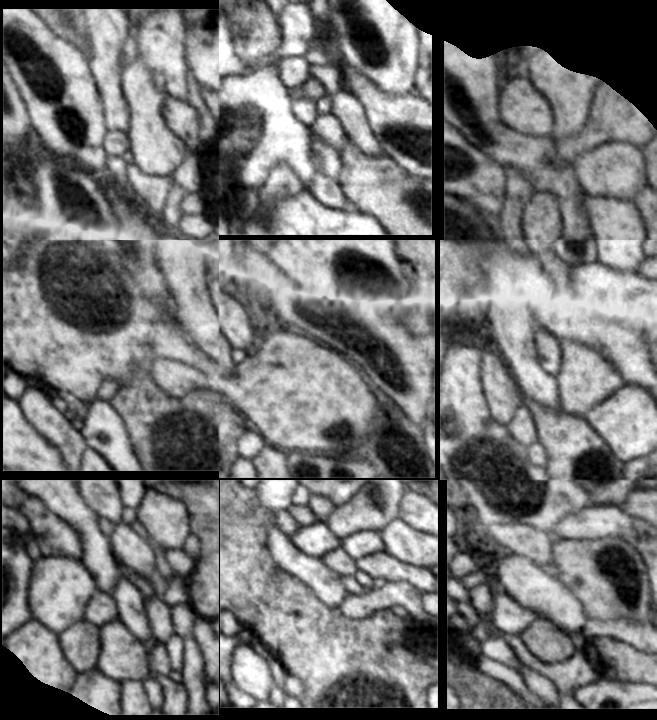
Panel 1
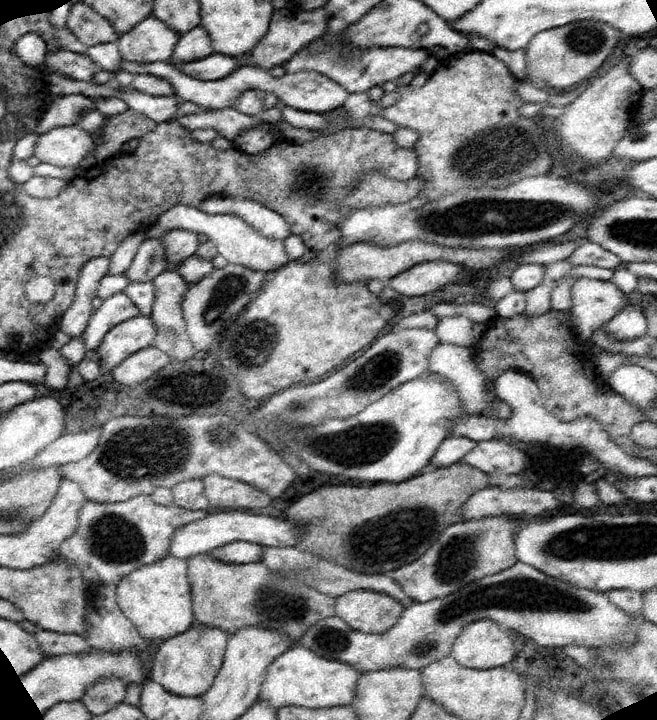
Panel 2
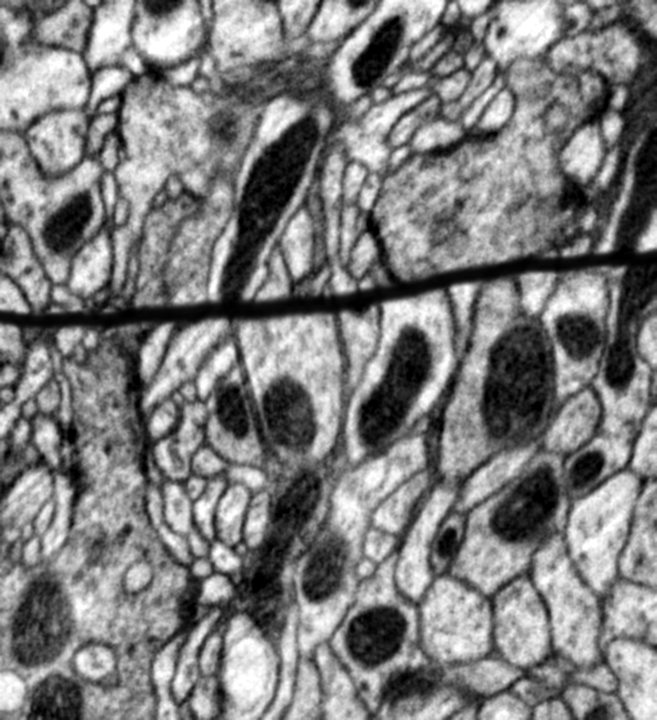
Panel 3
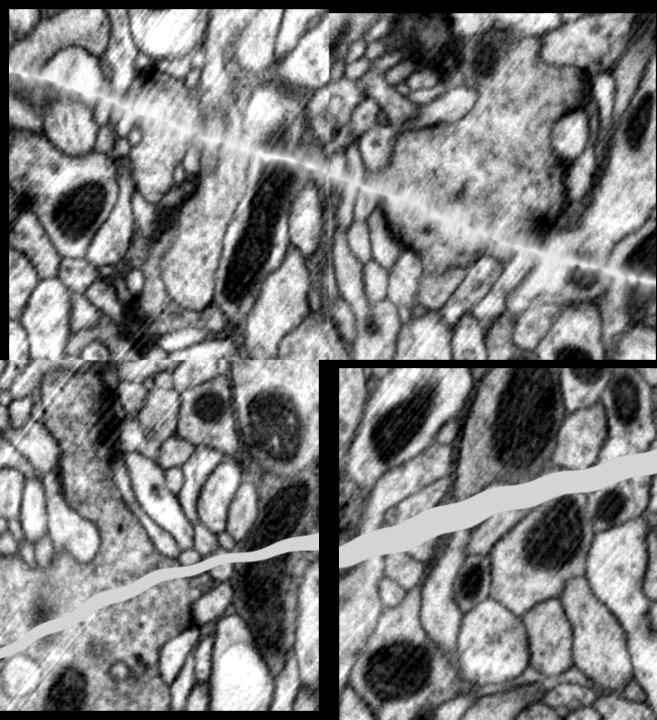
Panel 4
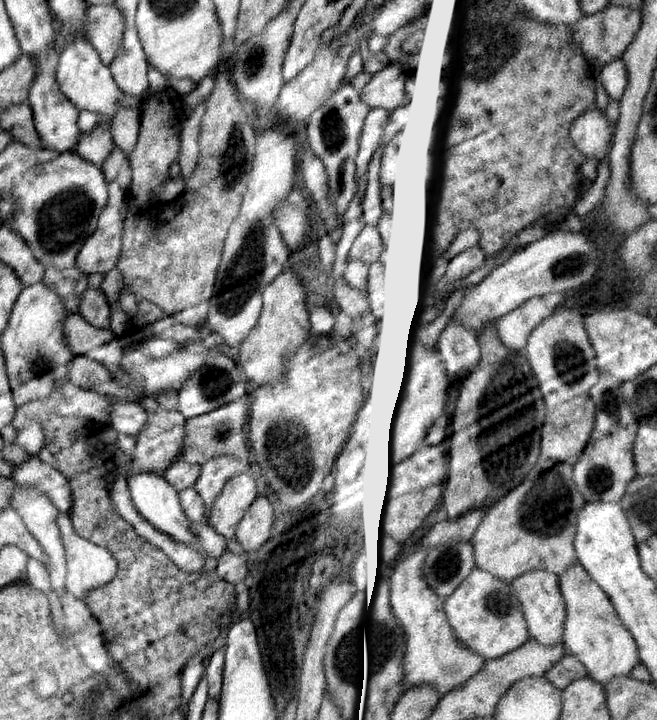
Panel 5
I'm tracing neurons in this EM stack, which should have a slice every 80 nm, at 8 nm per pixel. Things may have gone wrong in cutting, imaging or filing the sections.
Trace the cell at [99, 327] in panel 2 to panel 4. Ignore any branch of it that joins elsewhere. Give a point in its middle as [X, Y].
[195, 473]

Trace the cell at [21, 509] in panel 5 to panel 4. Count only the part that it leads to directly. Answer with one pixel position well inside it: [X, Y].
[34, 521]

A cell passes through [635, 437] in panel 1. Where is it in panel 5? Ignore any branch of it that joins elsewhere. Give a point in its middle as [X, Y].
[484, 612]

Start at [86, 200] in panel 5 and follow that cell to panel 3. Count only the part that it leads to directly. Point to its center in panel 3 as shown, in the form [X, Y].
[59, 217]

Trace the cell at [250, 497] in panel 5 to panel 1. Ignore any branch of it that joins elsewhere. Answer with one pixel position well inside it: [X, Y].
[421, 549]

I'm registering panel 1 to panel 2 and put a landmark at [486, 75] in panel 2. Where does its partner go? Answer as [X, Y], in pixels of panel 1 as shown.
[14, 330]

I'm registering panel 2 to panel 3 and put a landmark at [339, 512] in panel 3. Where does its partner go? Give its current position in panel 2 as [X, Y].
[193, 440]

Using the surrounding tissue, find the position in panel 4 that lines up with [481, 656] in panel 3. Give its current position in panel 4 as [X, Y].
[513, 674]

